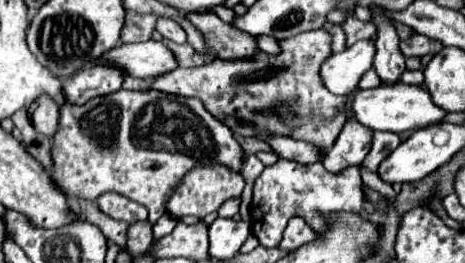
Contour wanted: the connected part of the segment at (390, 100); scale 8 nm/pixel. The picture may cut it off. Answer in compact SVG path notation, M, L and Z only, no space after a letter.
M402 81L360 91L352 103L352 111L354 111L354 117L366 127L374 131L392 131L392 133L422 129L422 127L440 123L448 115L448 111L444 111L432 101L432 95L424 85L406 85Z

